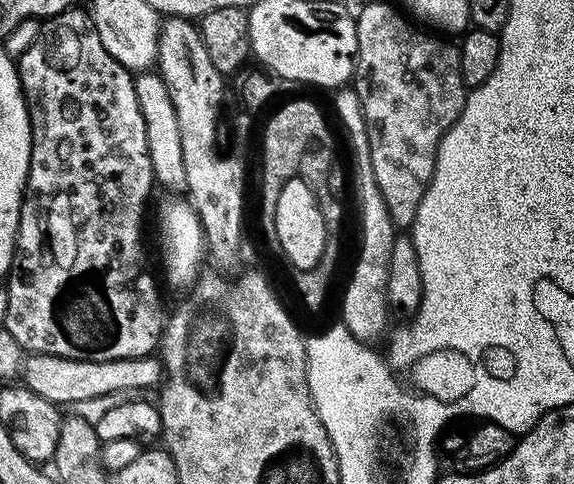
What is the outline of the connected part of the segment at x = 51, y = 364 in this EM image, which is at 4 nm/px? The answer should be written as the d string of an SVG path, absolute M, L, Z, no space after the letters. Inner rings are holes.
M35 352L26 355L21 366L20 379L39 398L58 406L64 404L85 404L112 392L137 392L140 388L156 389L163 380L163 369L156 355L139 358L119 358L118 360L76 360L55 354Z

